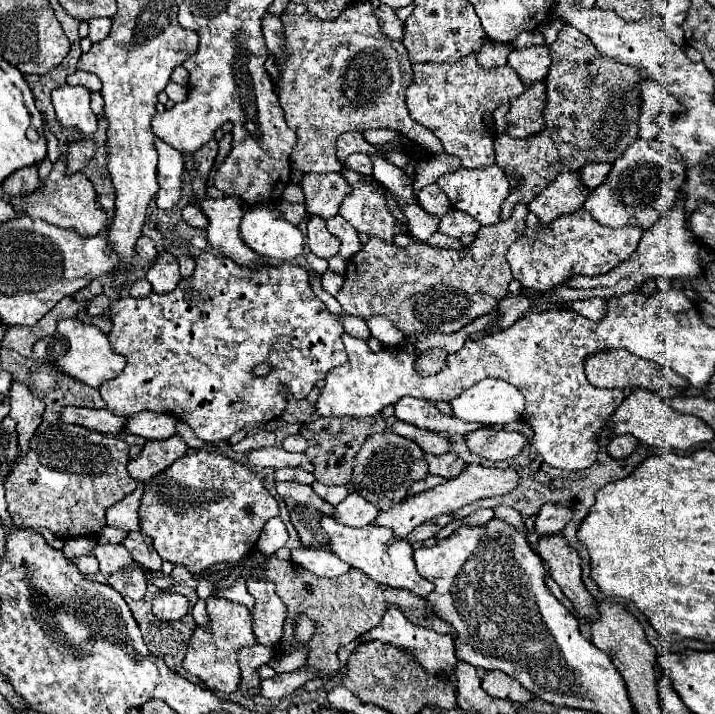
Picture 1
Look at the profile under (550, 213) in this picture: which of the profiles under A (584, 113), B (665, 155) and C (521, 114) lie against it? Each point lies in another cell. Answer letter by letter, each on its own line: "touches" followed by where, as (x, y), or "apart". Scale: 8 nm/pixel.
A: touches (550, 183)
B: touches (585, 198)
C: apart

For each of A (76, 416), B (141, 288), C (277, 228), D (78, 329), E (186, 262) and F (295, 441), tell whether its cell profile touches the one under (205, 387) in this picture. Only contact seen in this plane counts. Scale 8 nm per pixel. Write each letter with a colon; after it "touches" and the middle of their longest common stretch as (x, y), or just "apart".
A: touches (116, 414)
B: touches (139, 298)
C: touches (283, 261)
D: touches (116, 354)
E: touches (193, 270)
F: apart

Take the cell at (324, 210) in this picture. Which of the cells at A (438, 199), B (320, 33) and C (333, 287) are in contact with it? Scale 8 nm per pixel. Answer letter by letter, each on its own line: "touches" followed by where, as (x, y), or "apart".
A: apart
B: touches (322, 173)
C: apart

